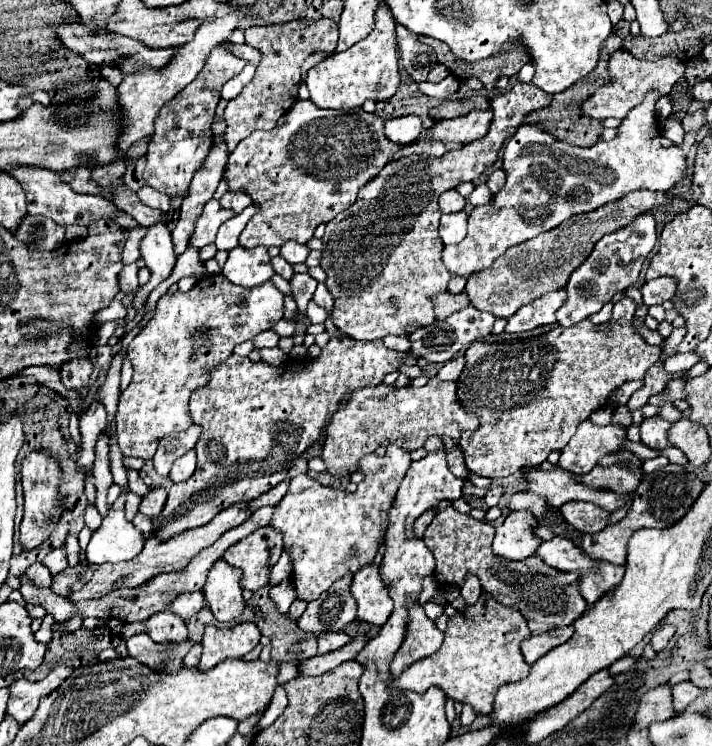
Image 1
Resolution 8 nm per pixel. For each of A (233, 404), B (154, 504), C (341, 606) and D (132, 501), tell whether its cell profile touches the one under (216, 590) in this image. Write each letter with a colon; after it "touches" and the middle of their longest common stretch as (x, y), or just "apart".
A: apart
B: apart
C: apart
D: apart

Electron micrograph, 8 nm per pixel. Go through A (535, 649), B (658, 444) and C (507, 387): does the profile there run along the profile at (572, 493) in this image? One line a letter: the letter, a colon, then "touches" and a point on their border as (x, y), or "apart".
A: apart
B: apart
C: touches (531, 465)

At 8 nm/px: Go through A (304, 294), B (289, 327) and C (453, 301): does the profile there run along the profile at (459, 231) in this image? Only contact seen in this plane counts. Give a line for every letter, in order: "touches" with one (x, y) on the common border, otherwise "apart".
A: apart
B: apart
C: apart

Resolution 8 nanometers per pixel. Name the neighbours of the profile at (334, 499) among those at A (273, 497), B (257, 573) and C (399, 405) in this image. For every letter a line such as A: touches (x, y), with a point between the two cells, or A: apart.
A: touches (284, 494)
B: touches (280, 533)
C: touches (398, 444)

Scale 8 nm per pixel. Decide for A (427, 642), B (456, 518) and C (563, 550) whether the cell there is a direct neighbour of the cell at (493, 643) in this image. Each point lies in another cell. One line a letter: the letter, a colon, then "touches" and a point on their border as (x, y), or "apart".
A: touches (421, 658)
B: touches (510, 607)
C: apart

